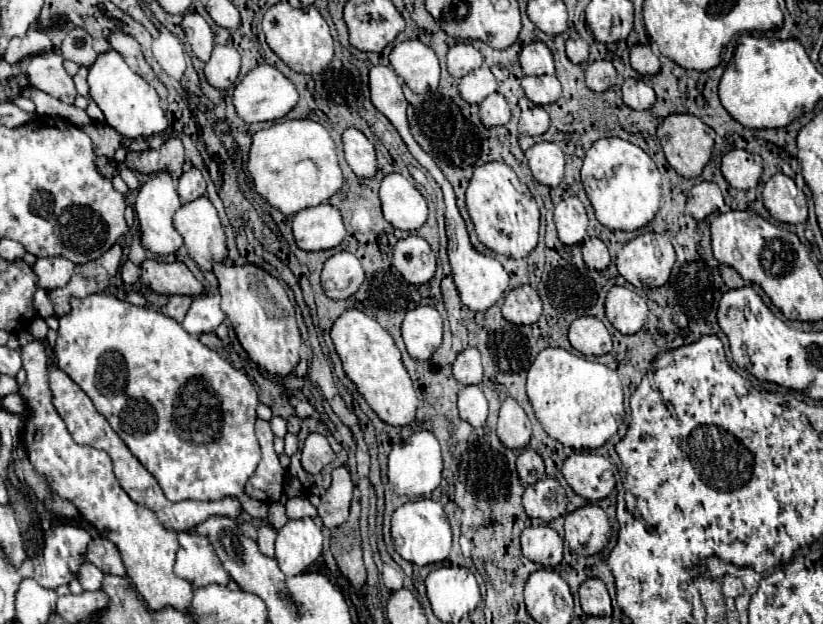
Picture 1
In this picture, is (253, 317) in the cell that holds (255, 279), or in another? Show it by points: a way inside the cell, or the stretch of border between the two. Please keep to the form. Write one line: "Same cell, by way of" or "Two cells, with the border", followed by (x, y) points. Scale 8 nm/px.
Same cell, by way of (250, 298)

